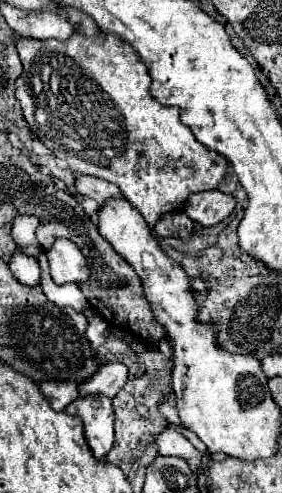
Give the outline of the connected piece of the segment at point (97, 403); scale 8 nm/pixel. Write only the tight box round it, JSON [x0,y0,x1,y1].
[66,395,114,459]

